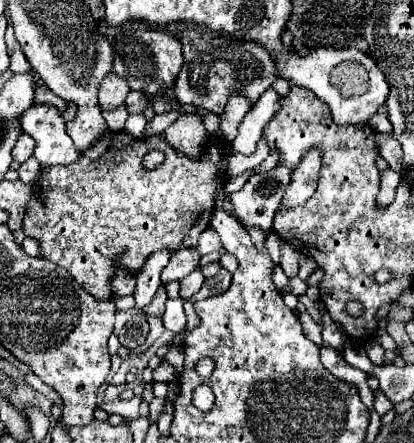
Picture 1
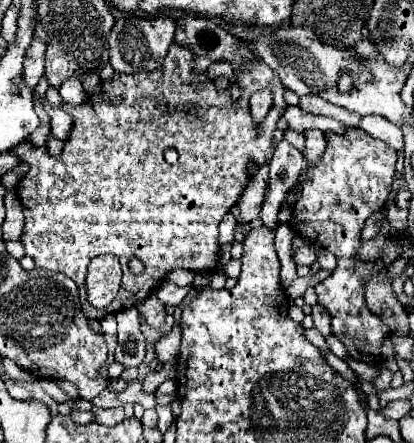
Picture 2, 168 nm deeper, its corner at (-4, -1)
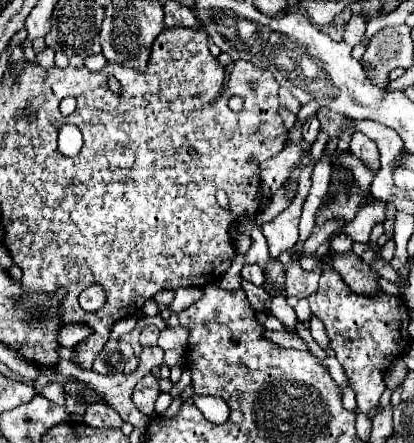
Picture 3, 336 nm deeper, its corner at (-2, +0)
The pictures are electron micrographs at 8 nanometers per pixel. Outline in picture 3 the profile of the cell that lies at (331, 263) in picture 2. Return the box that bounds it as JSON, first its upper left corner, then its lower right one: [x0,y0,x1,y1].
[279,248,322,298]

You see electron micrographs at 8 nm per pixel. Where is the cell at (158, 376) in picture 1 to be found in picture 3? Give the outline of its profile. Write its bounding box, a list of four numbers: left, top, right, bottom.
[133,374,159,416]

